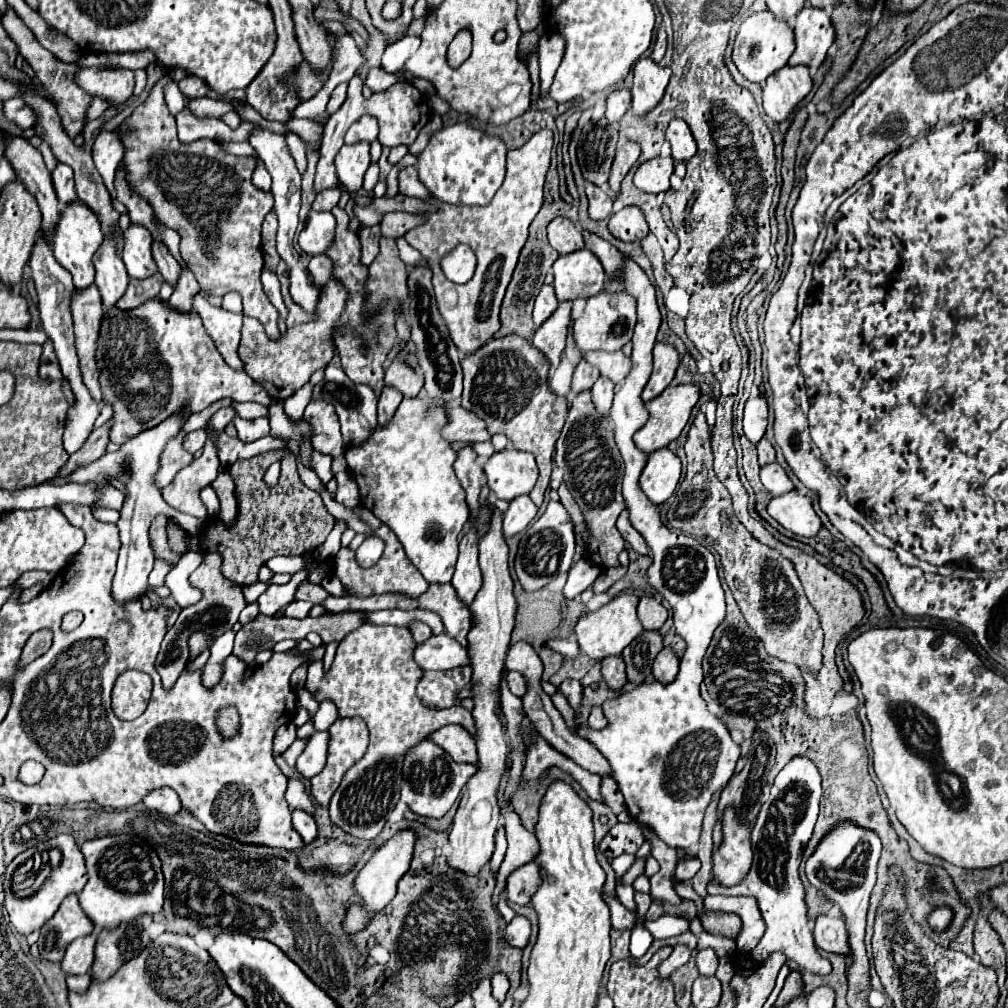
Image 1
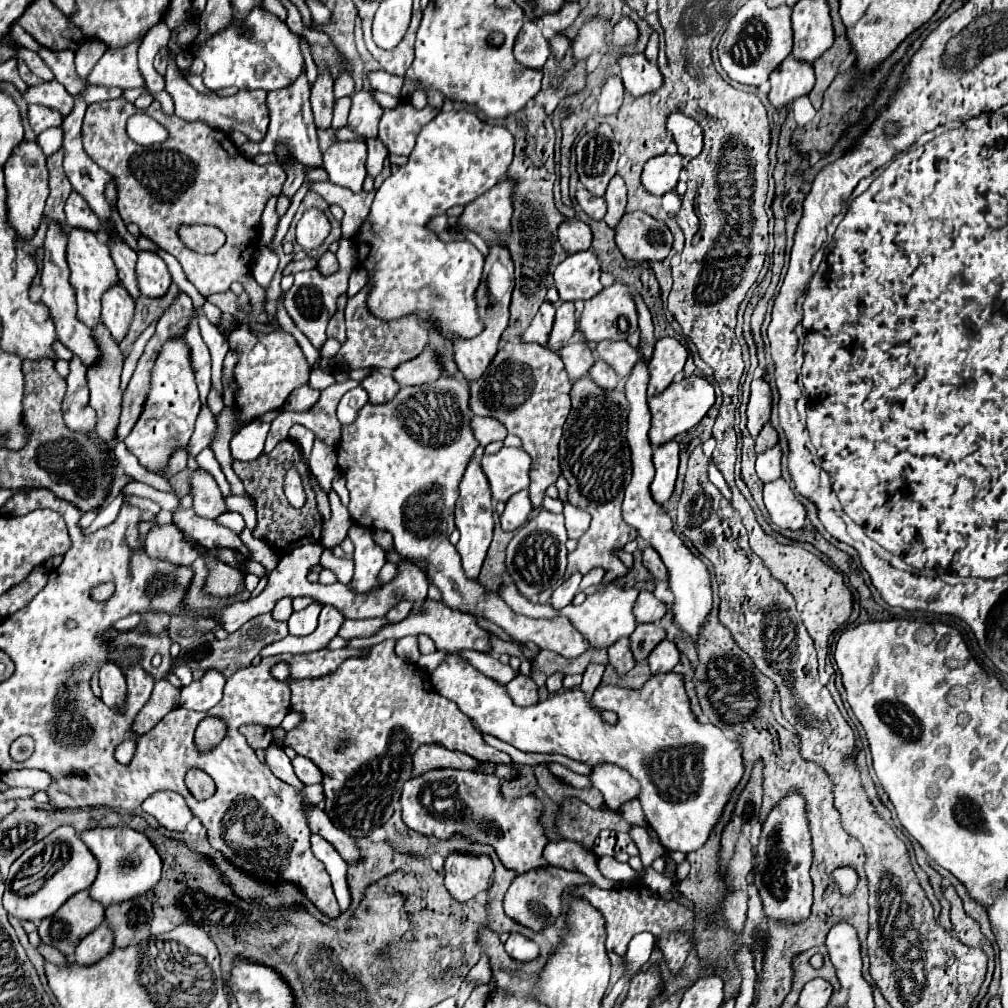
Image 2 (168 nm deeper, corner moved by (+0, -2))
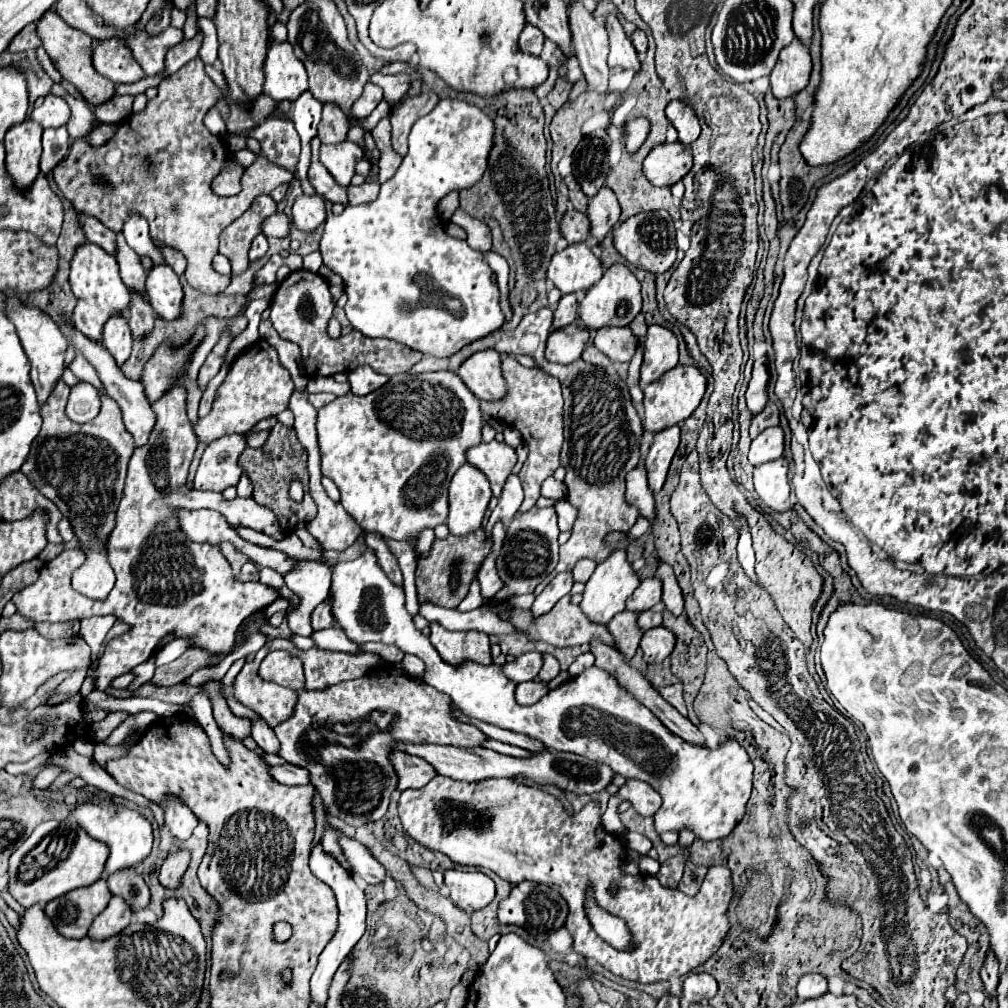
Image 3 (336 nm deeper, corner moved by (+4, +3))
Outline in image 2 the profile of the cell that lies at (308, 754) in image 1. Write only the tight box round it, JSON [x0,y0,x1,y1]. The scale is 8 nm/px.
[291,754,323,786]

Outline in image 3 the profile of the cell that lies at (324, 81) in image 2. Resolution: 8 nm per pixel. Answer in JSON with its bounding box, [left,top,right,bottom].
[319,105,351,143]

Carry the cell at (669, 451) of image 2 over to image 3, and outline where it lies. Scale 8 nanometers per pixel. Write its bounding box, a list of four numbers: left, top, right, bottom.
[645,425,681,493]

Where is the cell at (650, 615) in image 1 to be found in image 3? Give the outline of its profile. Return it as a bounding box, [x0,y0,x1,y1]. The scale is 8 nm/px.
[627,577,661,611]

